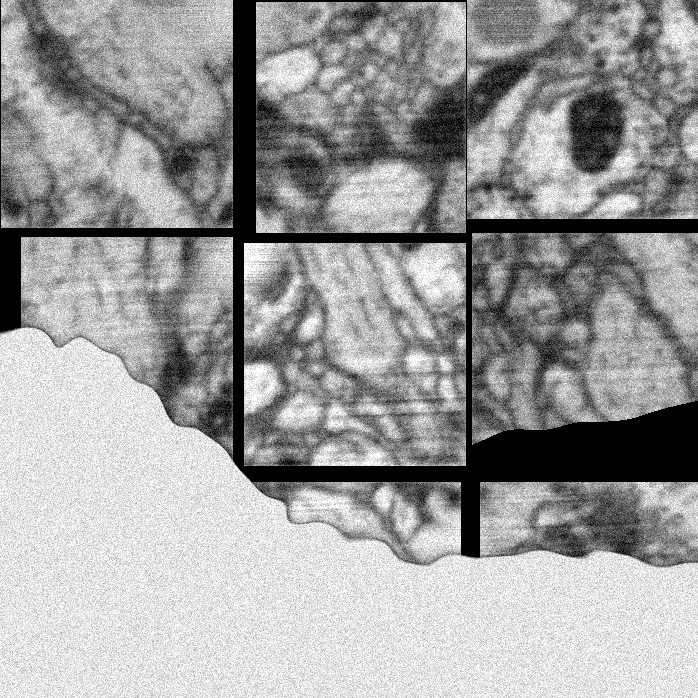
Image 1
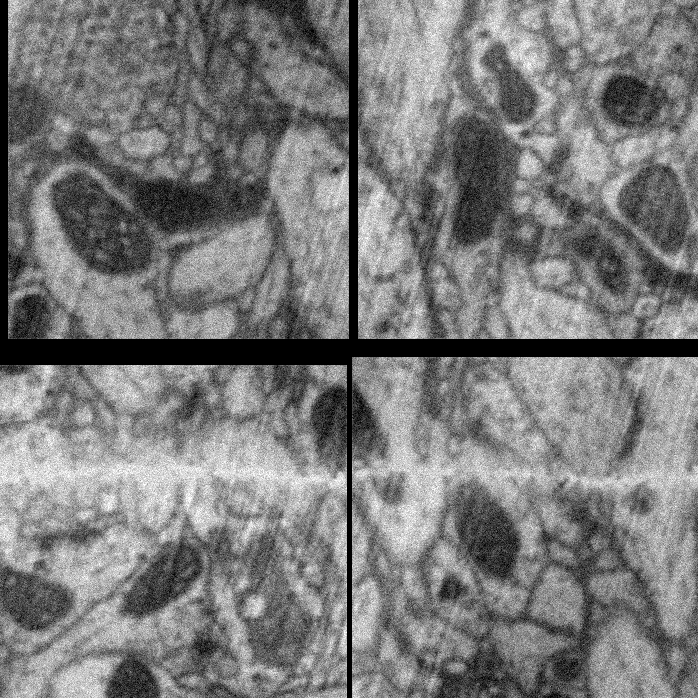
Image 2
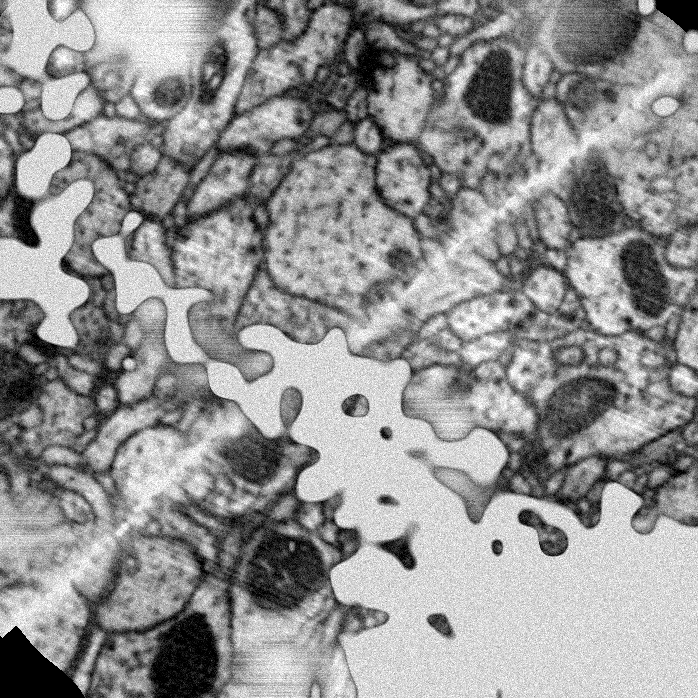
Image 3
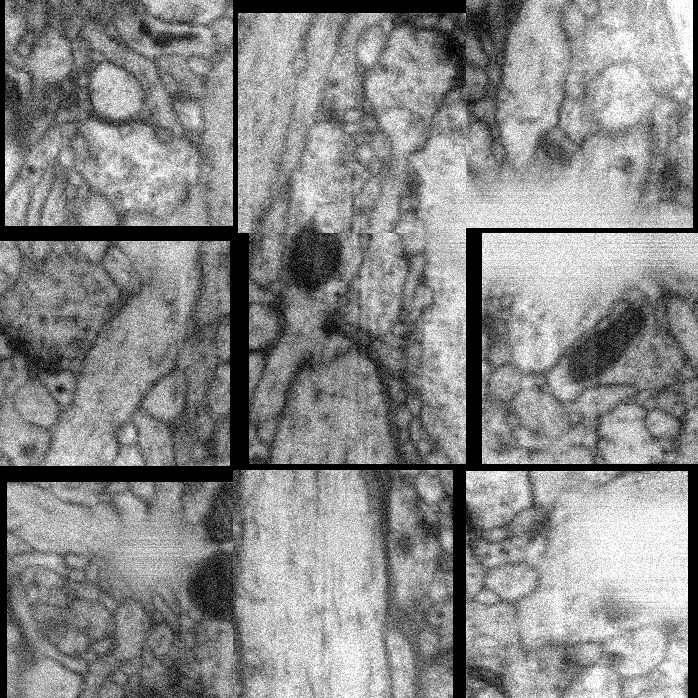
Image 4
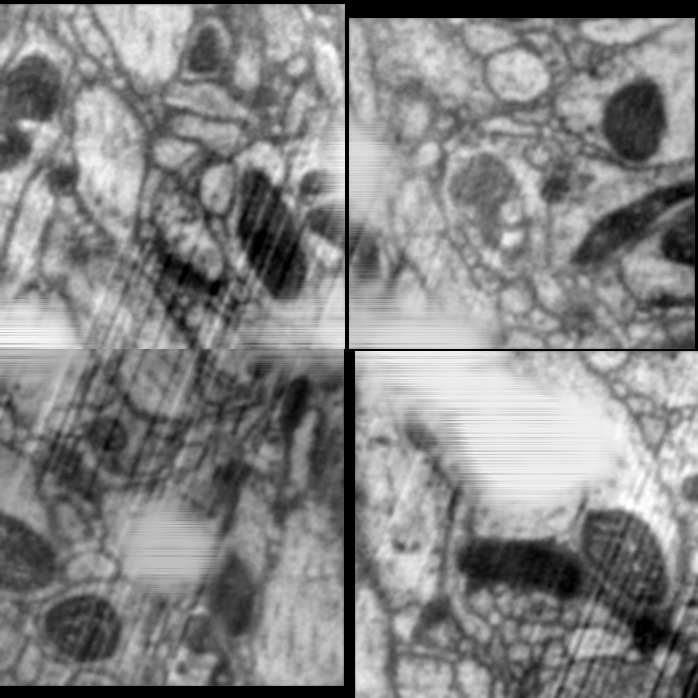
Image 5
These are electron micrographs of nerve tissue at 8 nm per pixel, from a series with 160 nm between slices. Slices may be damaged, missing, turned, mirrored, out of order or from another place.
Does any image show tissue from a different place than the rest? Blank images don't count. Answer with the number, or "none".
3

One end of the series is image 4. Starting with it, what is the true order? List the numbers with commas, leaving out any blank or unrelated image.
4, 1, 5, 2

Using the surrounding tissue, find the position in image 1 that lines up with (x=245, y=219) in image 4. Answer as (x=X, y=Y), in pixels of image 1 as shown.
(x=341, y=249)

